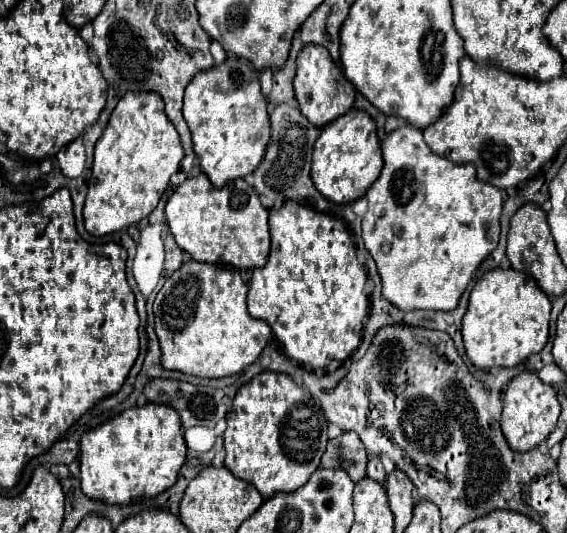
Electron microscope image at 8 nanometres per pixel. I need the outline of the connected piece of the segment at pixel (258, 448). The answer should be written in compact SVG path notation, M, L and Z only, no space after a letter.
M262 372L236 392L232 410L228 414L228 426L224 432L224 448L226 448L224 464L236 478L254 484L264 500L272 498L276 492L294 492L300 486L304 486L310 474L320 466L320 458L328 442L326 426L328 422L320 406L288 374Z

